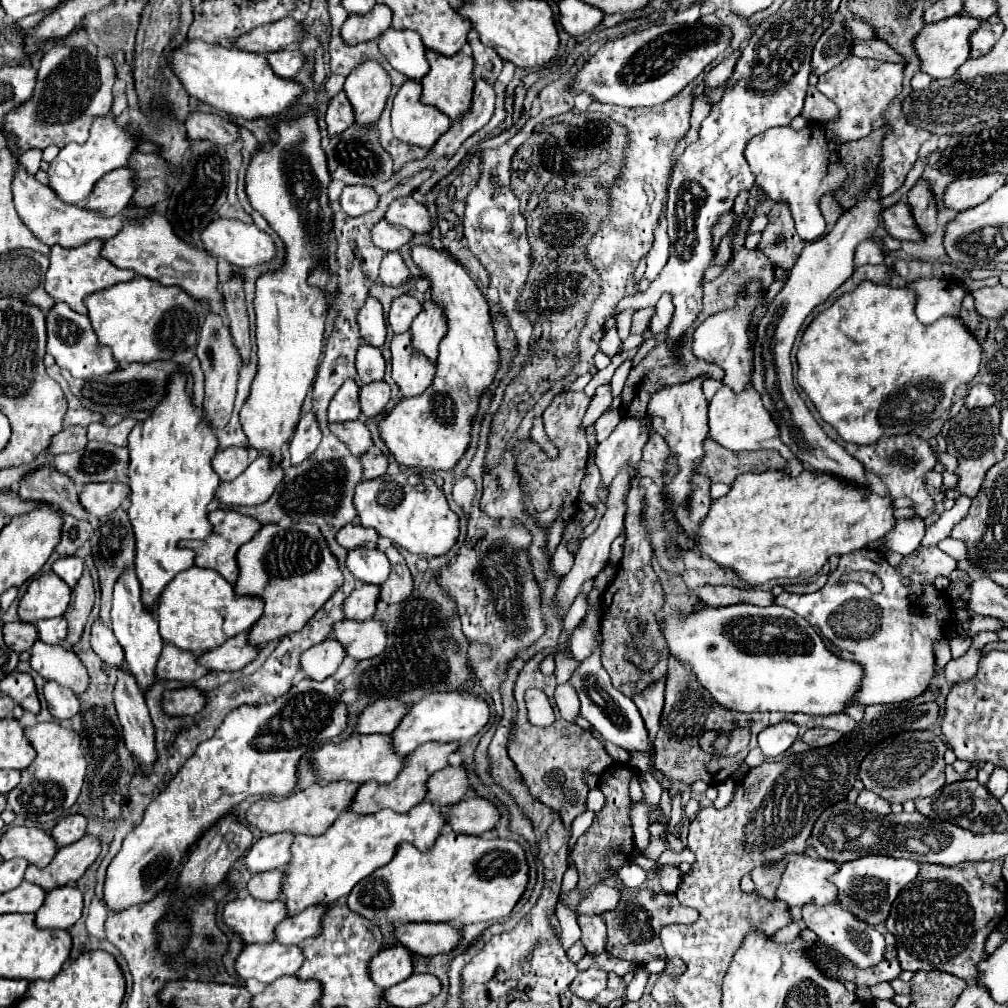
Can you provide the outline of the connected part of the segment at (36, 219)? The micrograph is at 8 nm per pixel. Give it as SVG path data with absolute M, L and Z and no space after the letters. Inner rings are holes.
M19 166L19 174L15 174L13 200L15 200L15 210L23 220L23 224L33 232L33 236L39 242L43 242L49 248L55 244L63 248L75 248L93 238L111 238L111 234L117 234L119 226L123 226L127 218L147 214L147 210L129 208L123 214L117 214L115 218L99 218L99 214L91 214L89 210L81 210L79 206L63 206L63 202L55 200L55 194L51 194L51 190L47 190L45 184L39 184L35 176L27 174L23 166Z

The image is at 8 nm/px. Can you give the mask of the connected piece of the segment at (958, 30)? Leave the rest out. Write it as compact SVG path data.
M951 16L945 18L943 22L935 24L925 24L921 32L913 38L913 50L921 62L921 72L929 74L931 78L949 78L955 74L955 70L969 58L969 42L967 34L979 26L981 20L975 18L965 18L965 16Z

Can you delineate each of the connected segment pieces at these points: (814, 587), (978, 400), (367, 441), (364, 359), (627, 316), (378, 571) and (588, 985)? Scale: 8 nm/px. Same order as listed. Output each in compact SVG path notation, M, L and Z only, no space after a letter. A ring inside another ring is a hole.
M819 576L817 582L807 582L807 584L787 584L785 590L787 590L787 592L797 592L797 594L809 594L809 592L817 592L819 588L823 588L825 582L827 582L827 576Z
M975 384L975 386L969 390L967 398L965 398L965 406L967 406L967 408L991 406L993 402L995 402L995 396L993 396L991 390L989 390L987 386L983 386L983 384Z
M351 420L351 422L341 422L341 424L331 424L329 430L351 450L353 456L363 454L373 442L367 426L361 420Z
M361 344L357 350L357 356L355 356L355 368L357 368L357 378L361 382L383 380L385 360L381 356L381 350L375 346Z
M625 310L617 317L617 330L621 341L624 341L630 335L630 327L634 313L635 311L633 310Z
M359 548L349 550L345 566L359 582L365 584L381 586L389 574L387 556L381 550L359 550Z
M589 968L585 972L579 972L569 986L575 996L579 996L583 1000L593 1000L607 986L607 972Z

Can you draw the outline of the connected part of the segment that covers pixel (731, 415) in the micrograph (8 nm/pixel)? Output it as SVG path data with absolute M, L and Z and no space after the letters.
M721 386L719 392L709 402L709 438L721 444L727 450L743 452L743 450L777 450L783 458L791 458L787 446L783 446L779 438L779 428L771 422L771 414L767 414L757 390L743 390L743 394L731 394L731 388Z

